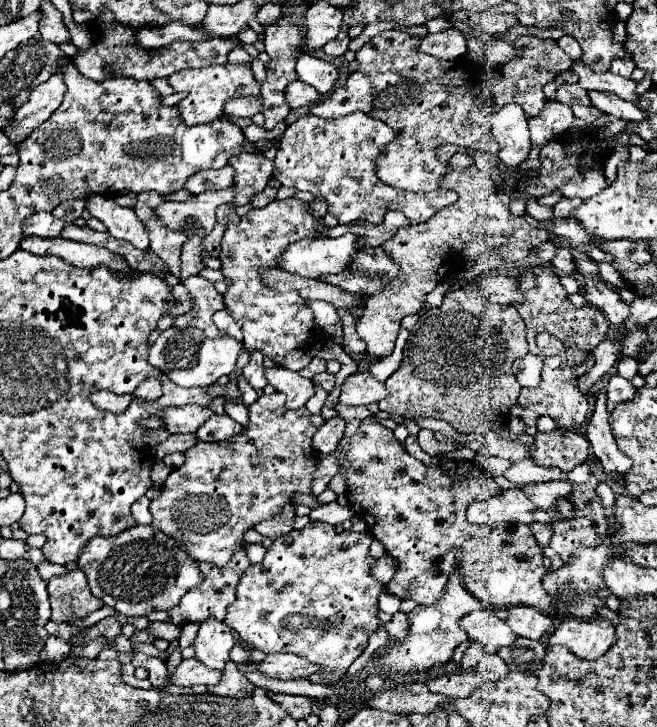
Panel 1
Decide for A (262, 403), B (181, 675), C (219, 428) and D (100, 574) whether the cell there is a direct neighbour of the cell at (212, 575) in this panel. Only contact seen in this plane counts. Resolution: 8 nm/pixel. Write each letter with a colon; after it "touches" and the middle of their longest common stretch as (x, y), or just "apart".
A: touches (229, 560)
B: apart
C: apart
D: touches (191, 588)

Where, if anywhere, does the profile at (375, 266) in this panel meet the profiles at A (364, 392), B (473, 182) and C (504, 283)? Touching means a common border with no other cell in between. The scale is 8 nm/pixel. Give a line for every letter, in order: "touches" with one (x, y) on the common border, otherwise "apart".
A: apart
B: touches (393, 278)
C: apart

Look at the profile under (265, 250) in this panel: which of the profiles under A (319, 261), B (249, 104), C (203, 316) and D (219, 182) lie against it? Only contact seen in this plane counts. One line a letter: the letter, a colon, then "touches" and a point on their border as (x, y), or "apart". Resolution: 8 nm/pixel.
A: touches (296, 241)
B: apart
C: touches (223, 301)
D: apart

